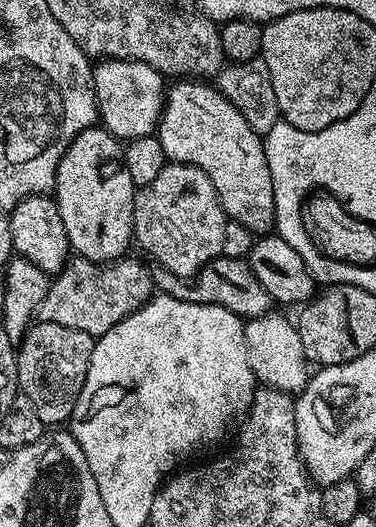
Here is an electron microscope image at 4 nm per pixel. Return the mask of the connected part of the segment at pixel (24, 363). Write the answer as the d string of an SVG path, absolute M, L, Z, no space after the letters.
M38 321L27 331L21 343L17 344L18 386L21 394L28 396L32 405L36 405L36 413L42 423L65 424L76 409L76 401L88 377L94 340L95 336L80 329Z

